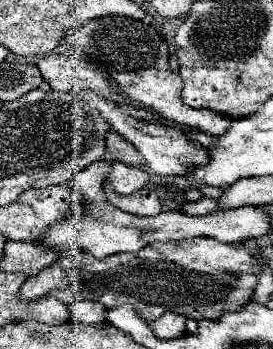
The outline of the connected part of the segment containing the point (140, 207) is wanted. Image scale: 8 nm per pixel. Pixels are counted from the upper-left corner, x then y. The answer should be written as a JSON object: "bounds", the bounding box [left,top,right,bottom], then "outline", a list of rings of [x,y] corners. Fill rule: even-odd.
{"bounds":[105,188,163,216],"outline":[[[143,188],[131,196],[121,196],[121,194],[113,194],[113,190],[105,190],[105,196],[111,204],[115,204],[117,208],[121,208],[123,212],[129,212],[129,214],[137,214],[137,216],[157,216],[161,210],[163,210],[163,204],[157,196],[157,192],[149,188]]]}

